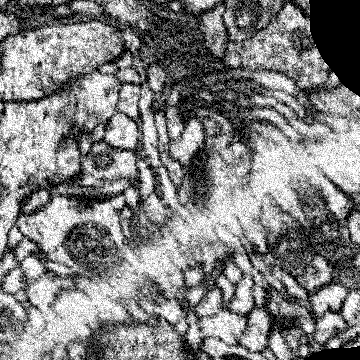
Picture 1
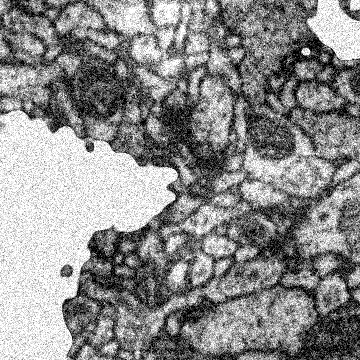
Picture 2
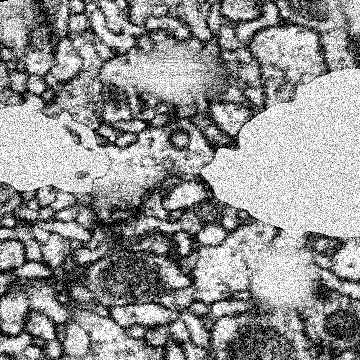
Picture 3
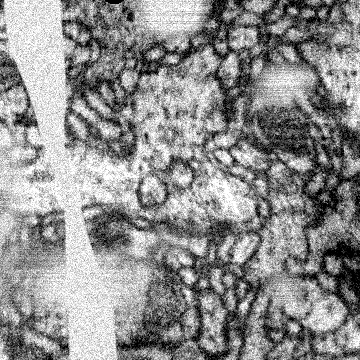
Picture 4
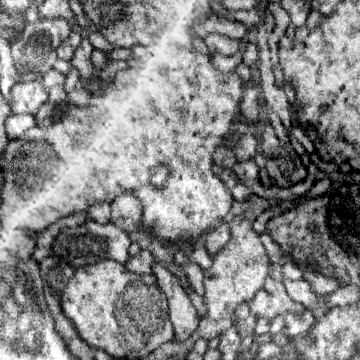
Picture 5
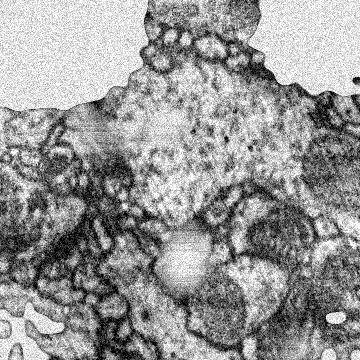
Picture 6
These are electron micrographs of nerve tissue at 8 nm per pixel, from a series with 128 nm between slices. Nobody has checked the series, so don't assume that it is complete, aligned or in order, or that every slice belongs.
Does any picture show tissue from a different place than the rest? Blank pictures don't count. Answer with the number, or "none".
none

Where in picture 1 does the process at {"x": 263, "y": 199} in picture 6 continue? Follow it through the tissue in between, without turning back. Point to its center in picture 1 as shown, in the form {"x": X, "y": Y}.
{"x": 121, "y": 133}

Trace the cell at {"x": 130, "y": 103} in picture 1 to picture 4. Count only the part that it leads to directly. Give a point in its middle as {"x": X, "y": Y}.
{"x": 176, "y": 259}

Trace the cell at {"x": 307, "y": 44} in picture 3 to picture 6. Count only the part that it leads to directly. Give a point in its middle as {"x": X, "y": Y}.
{"x": 226, "y": 303}

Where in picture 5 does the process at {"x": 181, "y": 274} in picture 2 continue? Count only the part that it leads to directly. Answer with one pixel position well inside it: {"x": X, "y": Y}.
{"x": 217, "y": 238}

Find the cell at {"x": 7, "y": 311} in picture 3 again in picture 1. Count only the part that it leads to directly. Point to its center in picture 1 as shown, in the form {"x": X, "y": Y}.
{"x": 254, "y": 337}

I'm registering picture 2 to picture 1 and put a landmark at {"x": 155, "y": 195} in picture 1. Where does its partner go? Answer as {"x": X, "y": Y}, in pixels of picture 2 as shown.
{"x": 198, "y": 177}

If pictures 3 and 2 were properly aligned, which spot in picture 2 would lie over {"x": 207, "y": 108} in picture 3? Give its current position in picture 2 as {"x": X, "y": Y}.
{"x": 244, "y": 222}

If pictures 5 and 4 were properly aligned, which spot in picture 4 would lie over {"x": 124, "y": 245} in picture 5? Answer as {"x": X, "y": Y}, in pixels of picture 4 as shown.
{"x": 147, "y": 237}

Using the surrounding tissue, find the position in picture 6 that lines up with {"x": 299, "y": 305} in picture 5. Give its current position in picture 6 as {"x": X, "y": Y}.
{"x": 55, "y": 299}

